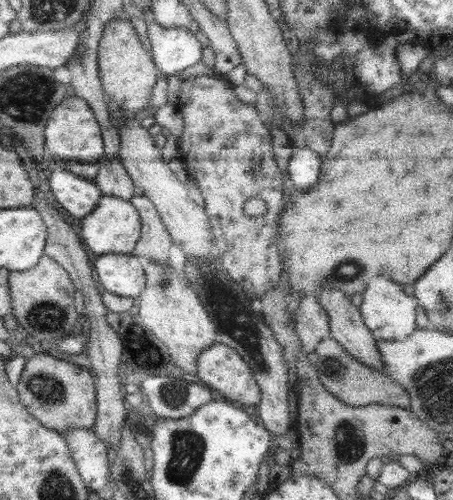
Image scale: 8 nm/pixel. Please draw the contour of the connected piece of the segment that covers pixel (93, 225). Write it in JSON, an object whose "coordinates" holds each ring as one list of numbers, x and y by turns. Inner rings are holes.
{"coordinates":[[112,194,104,195,95,211,83,221,84,243,100,256,109,253,135,253,143,236,143,218,137,206,131,200]]}

